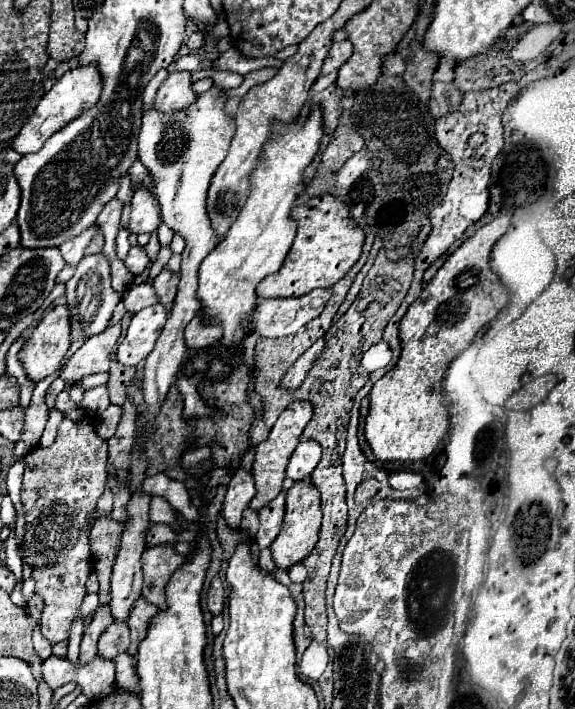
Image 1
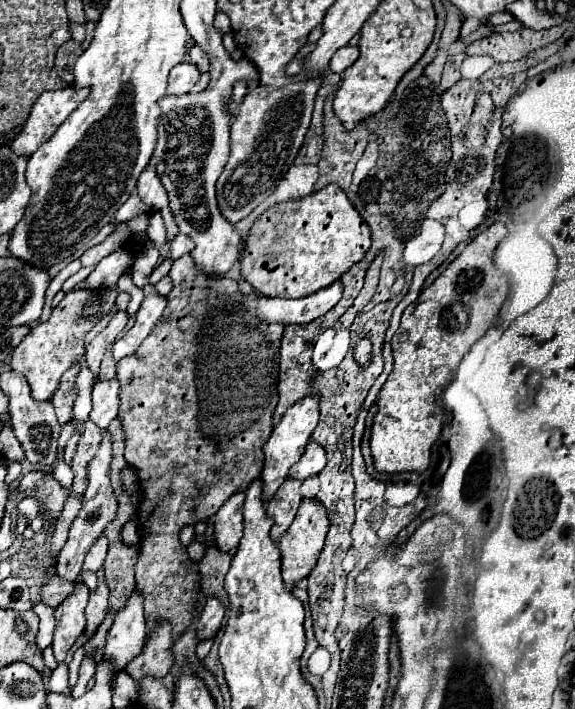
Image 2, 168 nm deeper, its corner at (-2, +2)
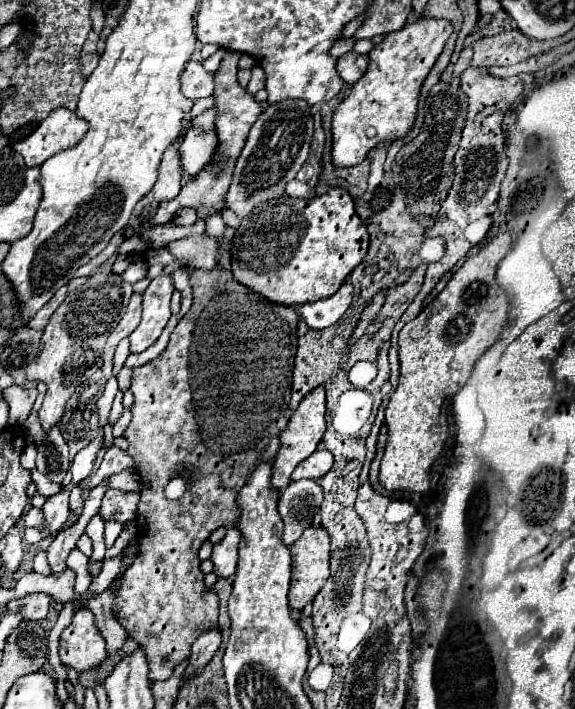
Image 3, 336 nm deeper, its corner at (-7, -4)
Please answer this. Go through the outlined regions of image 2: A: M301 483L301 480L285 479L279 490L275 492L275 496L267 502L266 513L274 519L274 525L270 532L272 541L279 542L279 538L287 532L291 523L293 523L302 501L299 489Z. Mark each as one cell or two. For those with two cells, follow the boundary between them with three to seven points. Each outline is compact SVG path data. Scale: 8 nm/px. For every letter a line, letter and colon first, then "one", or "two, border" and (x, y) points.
A: one

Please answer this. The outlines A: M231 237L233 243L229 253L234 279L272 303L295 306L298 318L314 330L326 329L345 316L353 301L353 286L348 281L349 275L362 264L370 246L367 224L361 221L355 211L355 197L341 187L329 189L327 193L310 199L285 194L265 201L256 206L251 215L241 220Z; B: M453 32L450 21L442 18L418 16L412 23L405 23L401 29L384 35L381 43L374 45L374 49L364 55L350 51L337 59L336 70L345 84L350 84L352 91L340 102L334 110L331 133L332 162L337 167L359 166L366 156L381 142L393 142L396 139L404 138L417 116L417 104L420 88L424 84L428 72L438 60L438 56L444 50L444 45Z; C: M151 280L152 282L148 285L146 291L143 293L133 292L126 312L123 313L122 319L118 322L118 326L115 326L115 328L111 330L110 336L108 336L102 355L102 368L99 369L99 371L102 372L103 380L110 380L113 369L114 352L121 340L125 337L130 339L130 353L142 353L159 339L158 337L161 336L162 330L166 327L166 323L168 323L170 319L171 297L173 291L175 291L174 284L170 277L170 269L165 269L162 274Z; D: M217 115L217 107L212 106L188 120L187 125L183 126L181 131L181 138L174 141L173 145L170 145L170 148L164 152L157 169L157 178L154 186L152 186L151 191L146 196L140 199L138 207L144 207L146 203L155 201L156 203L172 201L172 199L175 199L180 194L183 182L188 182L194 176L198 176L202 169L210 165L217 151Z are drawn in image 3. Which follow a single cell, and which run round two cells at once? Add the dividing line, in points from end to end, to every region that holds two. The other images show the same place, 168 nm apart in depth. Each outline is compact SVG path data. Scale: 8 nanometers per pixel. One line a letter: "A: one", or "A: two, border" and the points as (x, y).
A: two, border (347, 281), (330, 296), (295, 306)
B: two, border (368, 55), (365, 72), (351, 85)
C: two, border (143, 293), (139, 323), (129, 333), (129, 337)
D: two, border (181, 138), (179, 159), (183, 181)

